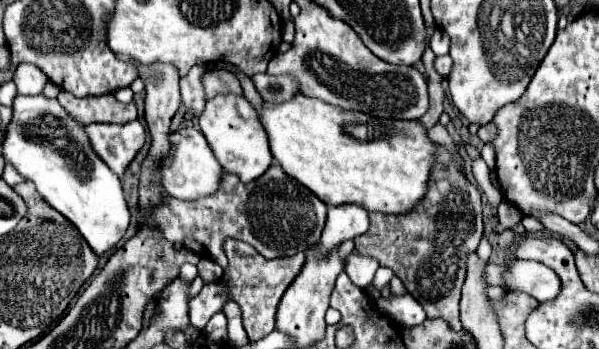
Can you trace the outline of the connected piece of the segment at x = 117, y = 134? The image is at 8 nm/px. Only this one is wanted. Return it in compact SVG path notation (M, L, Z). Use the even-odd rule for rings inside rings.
M139 120L127 124L89 124L85 126L93 150L121 176L145 142L145 128Z

